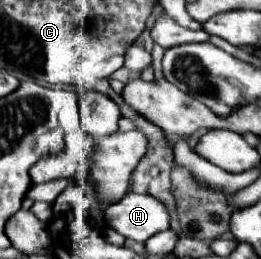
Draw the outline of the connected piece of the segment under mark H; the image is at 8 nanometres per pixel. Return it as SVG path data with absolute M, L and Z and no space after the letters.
M127 193L121 201L109 205L105 221L127 239L147 241L151 235L169 229L171 217L165 203L159 199L151 195Z

